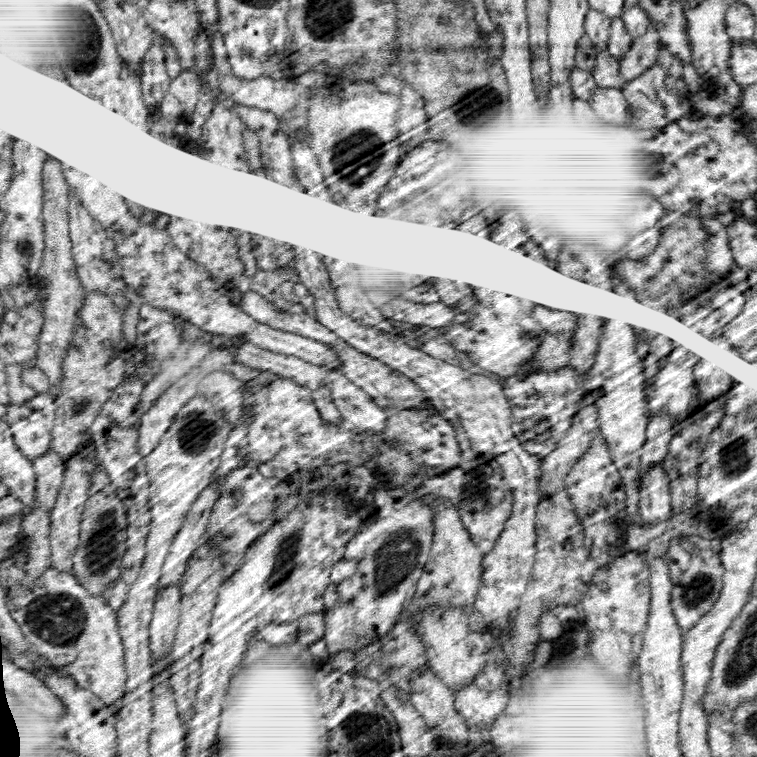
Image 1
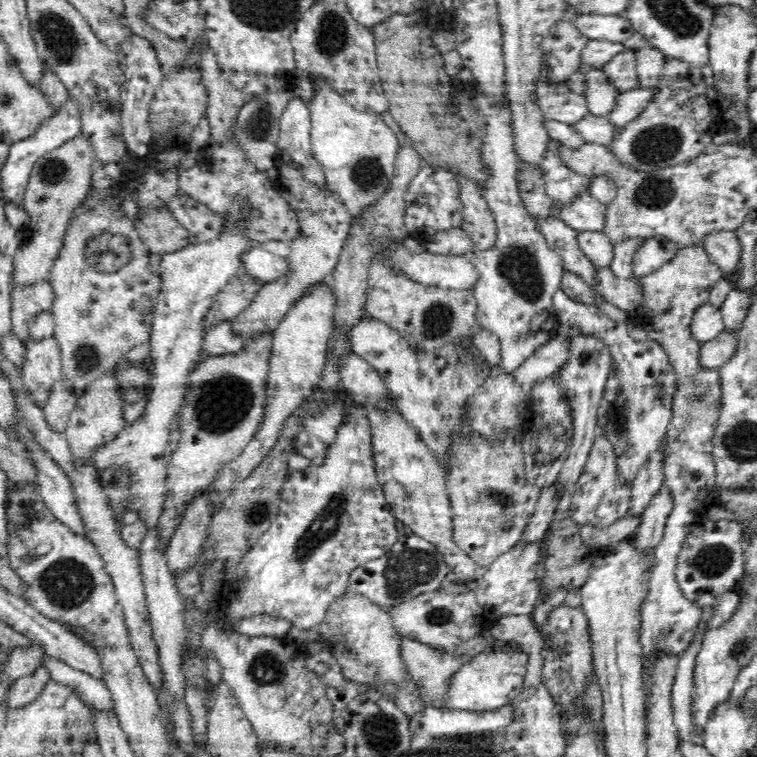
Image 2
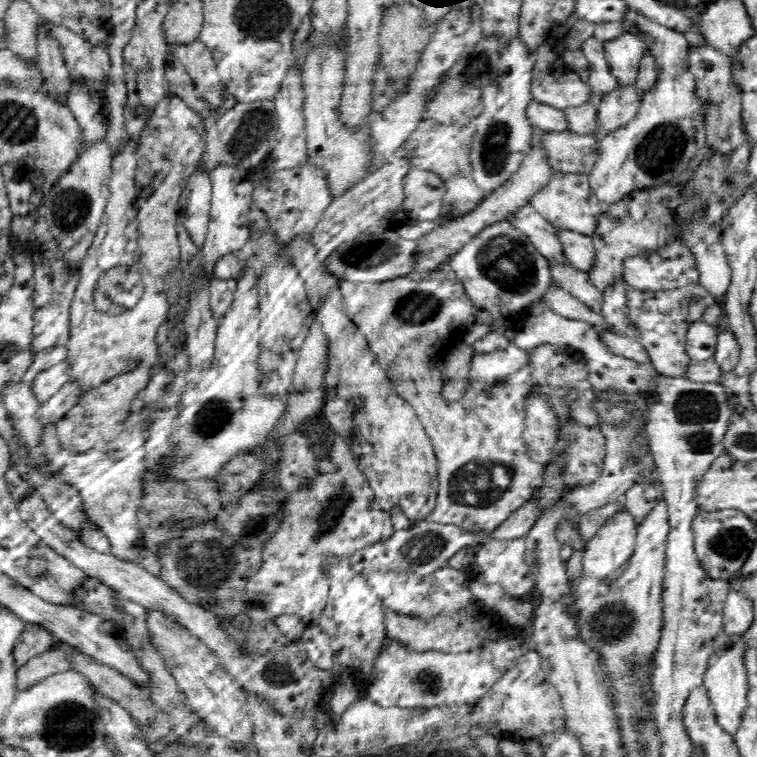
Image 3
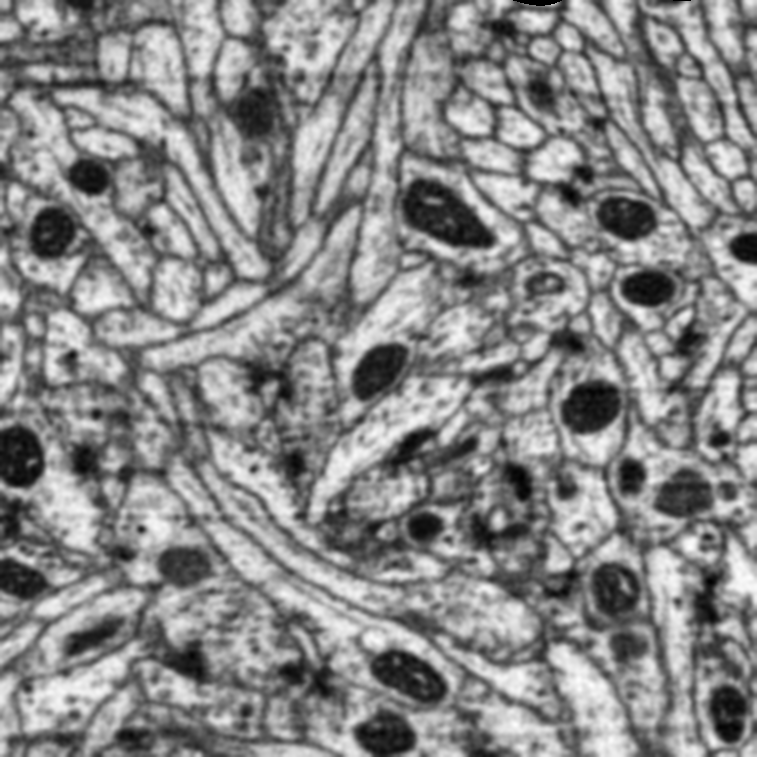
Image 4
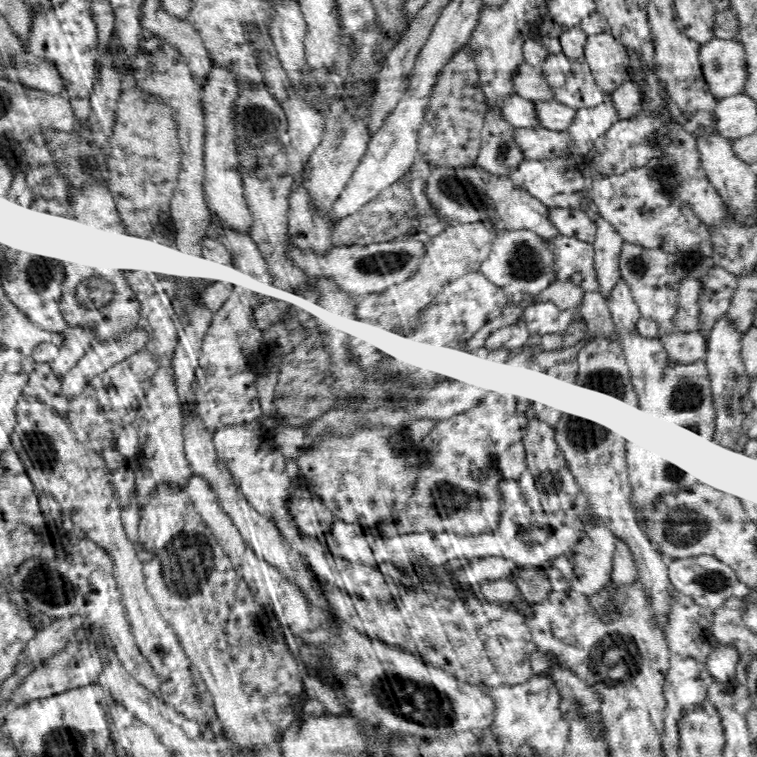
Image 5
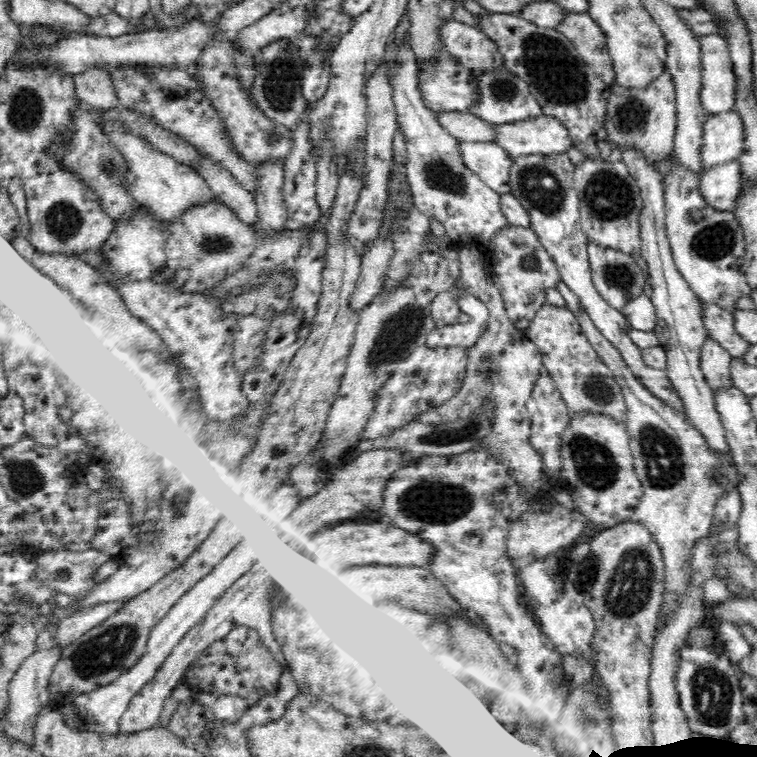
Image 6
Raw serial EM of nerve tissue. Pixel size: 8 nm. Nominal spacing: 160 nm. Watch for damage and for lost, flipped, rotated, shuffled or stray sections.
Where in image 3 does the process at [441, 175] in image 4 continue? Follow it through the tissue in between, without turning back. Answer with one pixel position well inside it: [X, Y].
[546, 238]

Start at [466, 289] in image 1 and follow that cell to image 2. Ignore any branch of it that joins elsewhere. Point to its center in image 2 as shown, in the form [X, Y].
[480, 222]

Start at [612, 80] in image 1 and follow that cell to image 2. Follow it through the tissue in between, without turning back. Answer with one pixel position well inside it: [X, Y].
[602, 98]

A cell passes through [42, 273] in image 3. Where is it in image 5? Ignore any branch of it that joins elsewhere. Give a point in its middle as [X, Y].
[30, 272]

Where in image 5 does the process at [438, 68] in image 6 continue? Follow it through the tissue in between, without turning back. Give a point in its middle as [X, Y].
[521, 113]

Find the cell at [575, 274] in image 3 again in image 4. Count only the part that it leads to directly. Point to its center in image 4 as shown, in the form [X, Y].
[553, 290]

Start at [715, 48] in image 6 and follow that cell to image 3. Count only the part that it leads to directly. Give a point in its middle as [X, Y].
[754, 65]

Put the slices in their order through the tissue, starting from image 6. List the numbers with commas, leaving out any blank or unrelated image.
6, 4, 5, 3, 2, 1

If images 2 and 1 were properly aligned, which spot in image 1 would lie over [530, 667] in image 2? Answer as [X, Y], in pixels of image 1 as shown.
[519, 678]

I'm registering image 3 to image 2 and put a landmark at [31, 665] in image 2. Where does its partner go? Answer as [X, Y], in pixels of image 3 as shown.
[25, 661]

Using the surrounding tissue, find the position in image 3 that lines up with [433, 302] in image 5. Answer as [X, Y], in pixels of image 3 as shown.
[411, 298]

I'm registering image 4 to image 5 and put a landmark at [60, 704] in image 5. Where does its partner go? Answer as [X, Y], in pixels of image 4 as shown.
[37, 683]

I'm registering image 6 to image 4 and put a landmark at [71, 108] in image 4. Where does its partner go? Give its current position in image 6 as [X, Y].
[90, 88]

